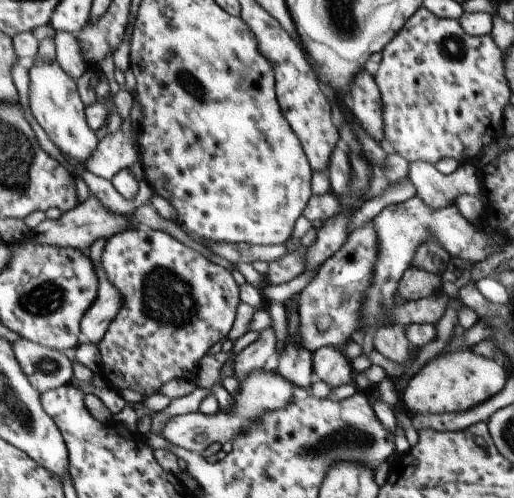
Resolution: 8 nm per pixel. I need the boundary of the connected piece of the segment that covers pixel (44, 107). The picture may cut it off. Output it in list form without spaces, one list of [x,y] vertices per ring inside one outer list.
[[[37,54],[33,64],[28,69],[29,74],[29,107],[37,123],[47,133],[49,139],[58,149],[84,163],[100,142],[97,140],[95,131],[86,122],[81,95],[77,92],[76,81],[68,76],[59,62],[55,60],[42,60]]]

